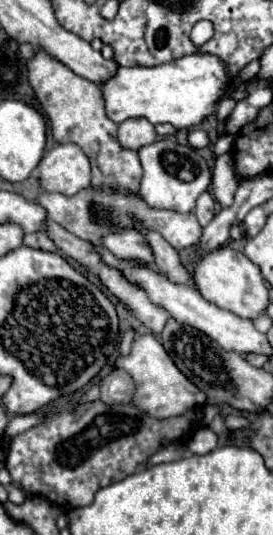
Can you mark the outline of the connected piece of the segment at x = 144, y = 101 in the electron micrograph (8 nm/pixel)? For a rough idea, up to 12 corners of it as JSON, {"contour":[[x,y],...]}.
{"contour":[[195,52],[155,68],[119,66],[101,86],[117,124],[191,128],[251,80]]}

